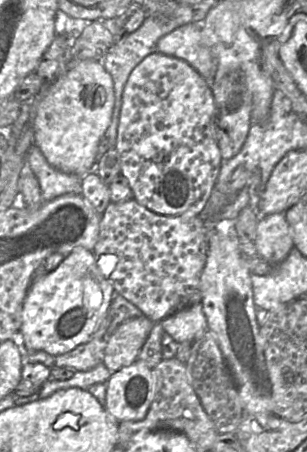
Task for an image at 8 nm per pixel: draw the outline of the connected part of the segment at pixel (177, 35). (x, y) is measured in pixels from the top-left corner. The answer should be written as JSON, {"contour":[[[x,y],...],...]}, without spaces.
{"contour":[[[200,23],[181,25],[162,36],[155,51],[185,61],[205,79],[209,87],[212,86],[215,60],[203,43]]]}

